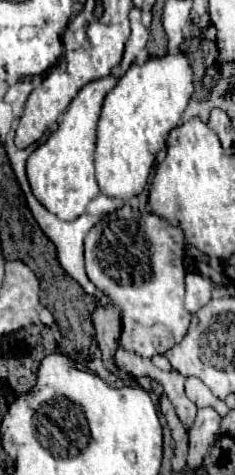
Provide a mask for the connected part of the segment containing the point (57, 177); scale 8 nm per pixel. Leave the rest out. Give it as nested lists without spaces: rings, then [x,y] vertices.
[[[106,76],[94,82],[88,82],[76,98],[70,102],[68,110],[62,114],[58,130],[40,144],[26,162],[28,182],[36,200],[56,214],[60,220],[70,222],[86,212],[86,206],[92,198],[100,194],[100,188],[94,178],[94,144],[96,144],[96,122],[102,110],[104,96],[114,88],[116,78]]]

